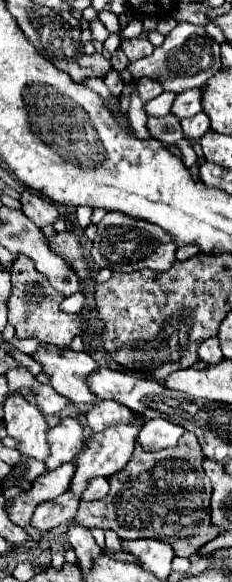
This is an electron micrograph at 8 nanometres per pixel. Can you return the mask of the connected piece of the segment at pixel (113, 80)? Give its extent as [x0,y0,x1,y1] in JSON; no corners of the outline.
[105,71,123,99]

